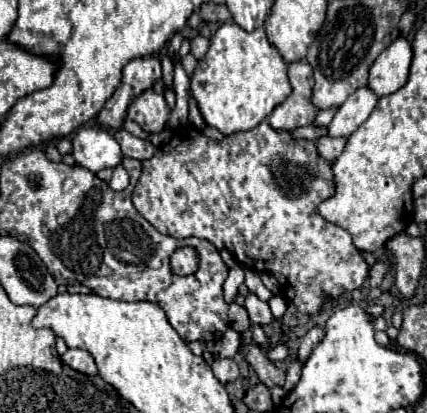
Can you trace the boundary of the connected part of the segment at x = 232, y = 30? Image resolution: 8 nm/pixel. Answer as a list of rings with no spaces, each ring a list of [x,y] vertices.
[[[228,20],[210,38],[206,56],[198,60],[190,78],[192,100],[198,104],[206,124],[218,128],[222,134],[230,136],[234,132],[252,130],[292,92],[286,70],[288,64],[268,42],[264,28],[246,32],[236,22]]]

